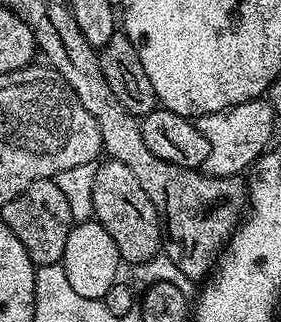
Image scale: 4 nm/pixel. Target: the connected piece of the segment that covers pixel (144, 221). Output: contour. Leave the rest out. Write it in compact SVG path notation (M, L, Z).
M111 158L105 162L97 164L96 181L92 181L94 219L108 231L122 261L130 265L146 262L159 254L162 245L162 227L158 224L156 205L148 201L148 193L144 193L128 165L120 165L120 161Z

